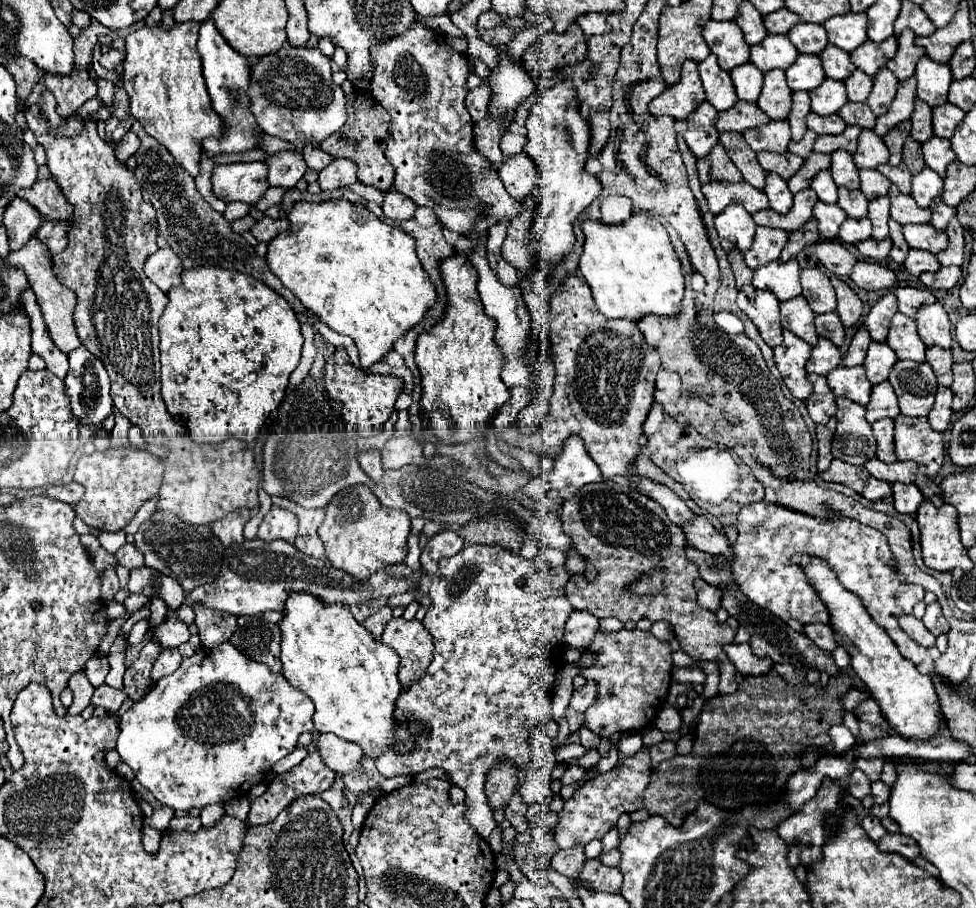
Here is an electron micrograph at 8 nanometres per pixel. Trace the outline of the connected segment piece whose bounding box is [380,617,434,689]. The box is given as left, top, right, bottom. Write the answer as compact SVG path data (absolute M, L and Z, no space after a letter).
M404 617L392 619L386 625L380 641L400 655L398 675L404 689L414 683L414 679L420 679L426 673L424 667L430 665L434 645L432 635L420 621L406 621Z

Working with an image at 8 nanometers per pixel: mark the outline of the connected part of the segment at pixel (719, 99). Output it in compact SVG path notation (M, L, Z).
M710 53L704 61L698 63L698 73L704 83L706 101L712 107L716 107L716 111L726 111L738 101L734 83L730 79L730 75L718 67L714 53Z

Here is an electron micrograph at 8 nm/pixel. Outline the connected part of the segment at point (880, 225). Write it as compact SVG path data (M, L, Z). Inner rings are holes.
M876 197L868 205L868 219L872 221L872 237L882 239L888 237L888 197Z

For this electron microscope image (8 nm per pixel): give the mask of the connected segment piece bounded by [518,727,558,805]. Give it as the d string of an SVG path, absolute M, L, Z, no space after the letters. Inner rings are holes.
M536 727L532 731L532 767L526 771L526 781L518 785L518 793L522 795L522 801L526 805L542 805L552 801L552 769L556 767L556 757L552 753L552 741L546 733L542 733L544 727Z

